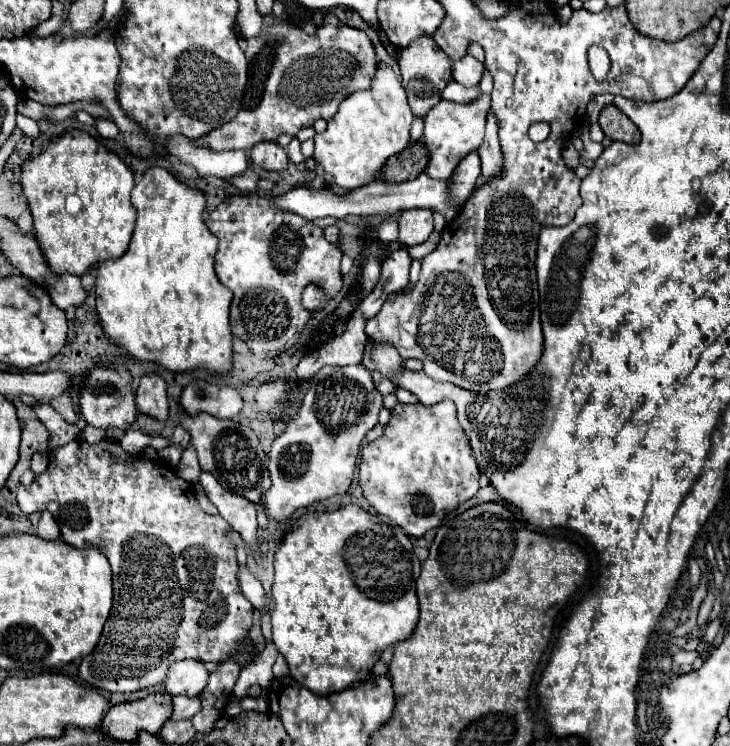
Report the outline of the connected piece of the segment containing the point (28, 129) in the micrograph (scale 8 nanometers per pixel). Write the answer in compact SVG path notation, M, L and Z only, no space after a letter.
M18 116L16 118L16 126L26 134L26 136L32 136L32 138L36 138L38 134L40 134L40 128L38 128L38 124L34 122L34 120L30 120L30 118L26 118L26 116Z

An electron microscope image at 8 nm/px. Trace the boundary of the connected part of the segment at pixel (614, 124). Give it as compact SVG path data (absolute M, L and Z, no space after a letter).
M614 104L602 108L598 124L602 126L604 134L612 140L620 140L626 144L636 144L640 140L640 132L638 132L636 124Z

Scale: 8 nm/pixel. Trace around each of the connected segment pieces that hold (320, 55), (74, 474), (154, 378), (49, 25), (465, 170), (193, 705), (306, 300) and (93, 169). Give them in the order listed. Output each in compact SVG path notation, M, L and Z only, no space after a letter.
M334 14L324 18L324 26L314 36L288 24L274 24L266 36L276 46L276 60L268 74L262 102L254 110L242 110L224 126L212 130L208 138L196 140L212 150L246 150L262 140L276 140L280 134L296 136L318 118L332 120L340 102L358 90L370 90L378 60L376 50L362 30L338 22Z
M72 440L64 446L58 446L58 448L50 448L48 450L48 466L46 472L42 476L38 476L30 486L20 486L16 490L16 500L18 500L18 506L24 514L32 514L32 512L52 512L54 520L58 522L60 526L60 532L62 532L62 540L66 544L72 544L76 548L98 548L110 562L112 566L112 584L114 584L114 606L110 610L110 616L106 620L106 626L104 626L104 632L96 644L96 648L82 658L82 664L80 664L80 678L86 680L88 684L96 686L96 688L102 688L102 690L110 690L110 692L134 692L134 690L140 690L140 688L148 688L148 686L156 686L156 684L162 684L166 680L166 674L168 674L168 666L176 664L176 662L182 662L182 660L188 660L188 658L194 658L194 660L200 660L200 662L228 662L228 660L234 660L240 668L248 666L250 662L254 662L256 658L256 648L254 644L250 642L248 632L252 628L252 604L244 598L244 594L240 592L238 588L238 580L236 580L236 570L238 570L238 560L236 560L236 550L234 546L228 542L226 538L226 530L230 528L224 518L220 514L216 516L208 516L196 496L194 496L194 490L192 486L180 478L174 468L169 466L161 466L161 469L150 461L140 456L140 458L134 458L130 456L128 452L120 450L118 448L118 458L114 454L110 454L108 450L102 448L102 452L96 452L98 456L92 456L94 450L92 446L88 446L86 442L82 440Z
M144 374L136 388L136 404L138 410L154 416L158 420L168 418L168 396L166 396L166 382L158 374Z
M50 16L48 22L42 22L40 26L36 26L32 32L28 32L28 36L52 36L60 30L62 26L62 16Z
M472 152L470 156L466 156L462 160L462 164L454 170L454 174L450 178L450 182L452 182L450 196L456 204L464 204L468 200L478 176L480 176L480 158L478 158L478 152Z
M172 696L174 712L172 712L172 722L178 720L188 720L200 710L200 698L184 698L184 696Z
M308 284L302 292L302 304L308 312L314 312L314 310L320 310L324 304L328 302L328 296L324 294L324 288L322 286L316 286L316 284Z
M68 130L60 138L52 140L44 152L28 158L22 164L20 180L22 192L34 216L34 236L42 246L46 262L50 262L50 268L56 274L70 272L82 276L96 262L106 258L118 258L128 250L136 222L136 210L130 202L130 192L134 188L134 172L122 162L118 154L110 152L88 132Z

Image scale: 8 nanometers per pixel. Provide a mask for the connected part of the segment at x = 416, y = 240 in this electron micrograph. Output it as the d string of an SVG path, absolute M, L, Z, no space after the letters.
M406 210L400 216L400 238L398 242L406 246L422 244L434 232L434 220L430 210Z

